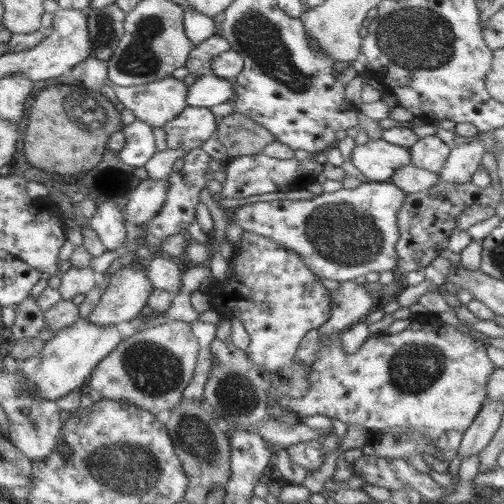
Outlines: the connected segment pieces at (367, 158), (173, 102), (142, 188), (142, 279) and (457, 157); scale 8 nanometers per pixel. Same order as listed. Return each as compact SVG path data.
M384 139L369 140L362 146L355 145L350 162L370 181L387 182L392 174L412 164L408 147L400 146Z
M173 76L154 80L148 84L138 86L114 85L113 90L116 94L115 101L122 102L126 109L130 110L137 120L145 123L149 128L163 128L166 123L181 114L187 104L188 85L182 80Z
M168 177L144 179L131 191L128 205L123 211L124 224L143 225L156 216L166 200Z
M134 262L126 267L115 266L103 280L103 295L100 303L86 317L94 326L106 326L106 324L120 324L141 316L142 308L147 305L148 297L152 293L153 286L147 277L146 270L142 270L141 263Z
M479 135L474 138L470 137L465 144L455 145L440 171L442 182L466 184L479 169L480 160L485 152L486 148L482 146Z

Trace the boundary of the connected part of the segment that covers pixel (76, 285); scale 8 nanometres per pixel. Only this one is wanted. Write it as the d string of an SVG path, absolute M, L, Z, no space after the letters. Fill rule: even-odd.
M90 266L87 268L71 268L60 274L60 286L58 288L64 300L79 300L88 291L96 287L101 278Z

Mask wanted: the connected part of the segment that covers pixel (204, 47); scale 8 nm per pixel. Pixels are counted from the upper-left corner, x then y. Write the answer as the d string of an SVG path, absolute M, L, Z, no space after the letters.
M214 34L211 38L195 46L194 50L190 52L187 61L188 72L196 74L196 76L206 75L210 72L214 58L228 50L230 50L230 44L223 36Z

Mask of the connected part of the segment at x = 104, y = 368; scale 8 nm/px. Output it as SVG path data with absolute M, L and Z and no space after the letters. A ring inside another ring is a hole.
M170 319L158 326L140 328L100 360L87 384L103 398L128 402L156 415L180 403L182 392L194 374L199 350L189 322Z

